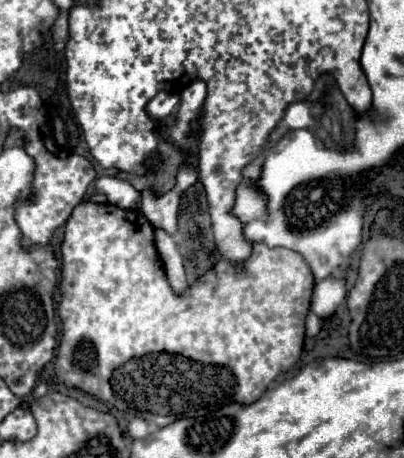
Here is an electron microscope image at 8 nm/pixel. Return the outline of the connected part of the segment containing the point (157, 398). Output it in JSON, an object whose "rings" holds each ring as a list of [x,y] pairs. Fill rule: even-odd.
{"rings":[[[84,200],[78,204],[64,230],[64,242],[62,242],[62,300],[60,300],[60,318],[62,318],[62,340],[56,356],[56,372],[62,378],[66,386],[80,388],[84,392],[94,394],[96,398],[112,404],[116,410],[126,412],[126,414],[138,414],[138,416],[148,416],[148,414],[160,414],[168,416],[174,414],[178,418],[196,418],[204,410],[218,410],[230,402],[244,402],[250,404],[266,392],[268,384],[282,372],[290,370],[304,346],[304,320],[310,310],[310,296],[312,296],[312,286],[314,278],[312,272],[308,272],[308,264],[304,262],[298,252],[292,252],[288,248],[270,248],[264,244],[252,244],[252,254],[246,262],[242,264],[230,264],[228,260],[222,260],[218,256],[218,248],[212,250],[212,268],[208,268],[202,276],[196,278],[196,282],[184,290],[184,292],[174,292],[174,288],[168,282],[164,264],[160,260],[160,252],[156,248],[156,238],[154,238],[154,226],[148,222],[148,218],[140,210],[124,210],[114,204],[98,204],[92,200]]]}

